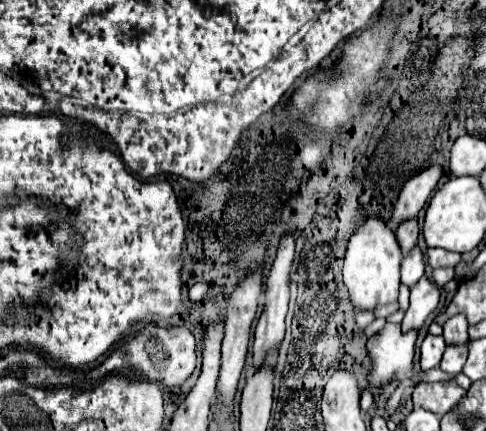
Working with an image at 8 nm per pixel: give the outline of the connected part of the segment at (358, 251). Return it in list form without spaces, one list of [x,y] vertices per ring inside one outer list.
[[[370,215],[352,233],[344,257],[344,285],[350,291],[350,299],[356,309],[374,311],[376,305],[394,303],[400,287],[400,261],[402,251],[396,241],[396,233],[384,223],[380,215]]]

